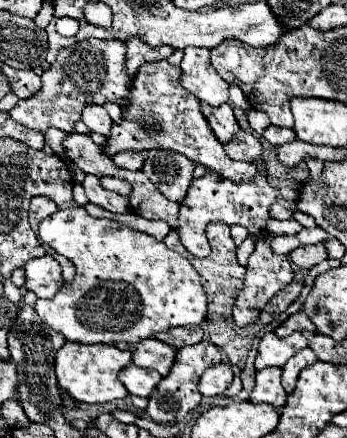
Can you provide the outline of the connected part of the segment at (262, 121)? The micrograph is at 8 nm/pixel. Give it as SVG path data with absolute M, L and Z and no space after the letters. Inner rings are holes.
M248 110L248 122L256 130L256 134L262 134L264 128L270 126L270 118L266 116L266 112L258 112L258 110Z

